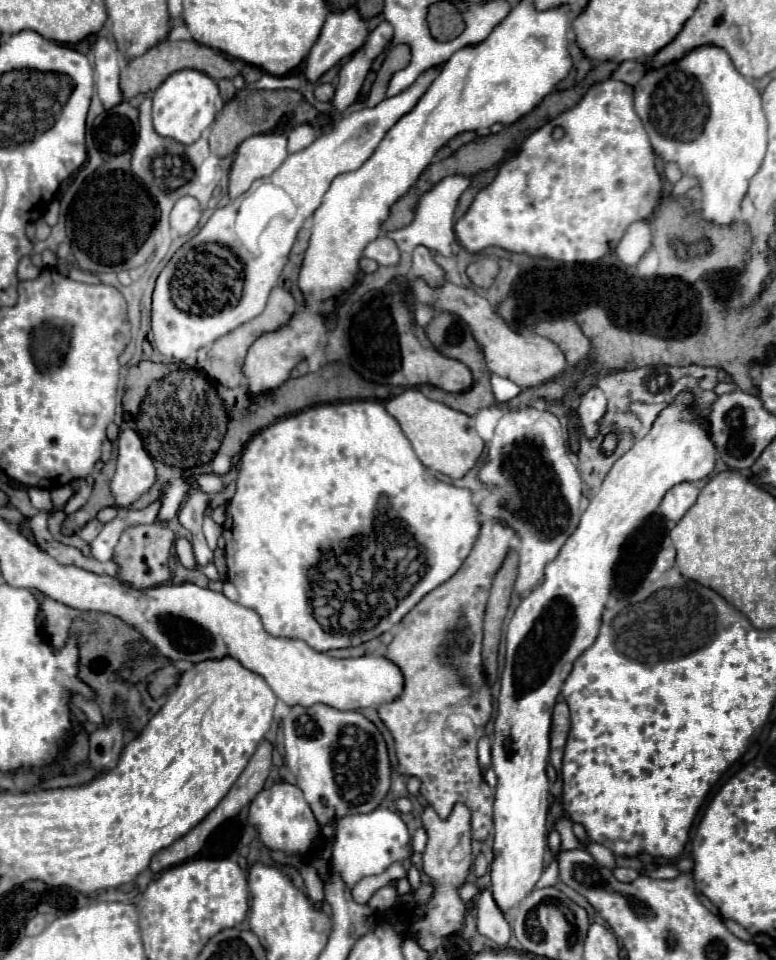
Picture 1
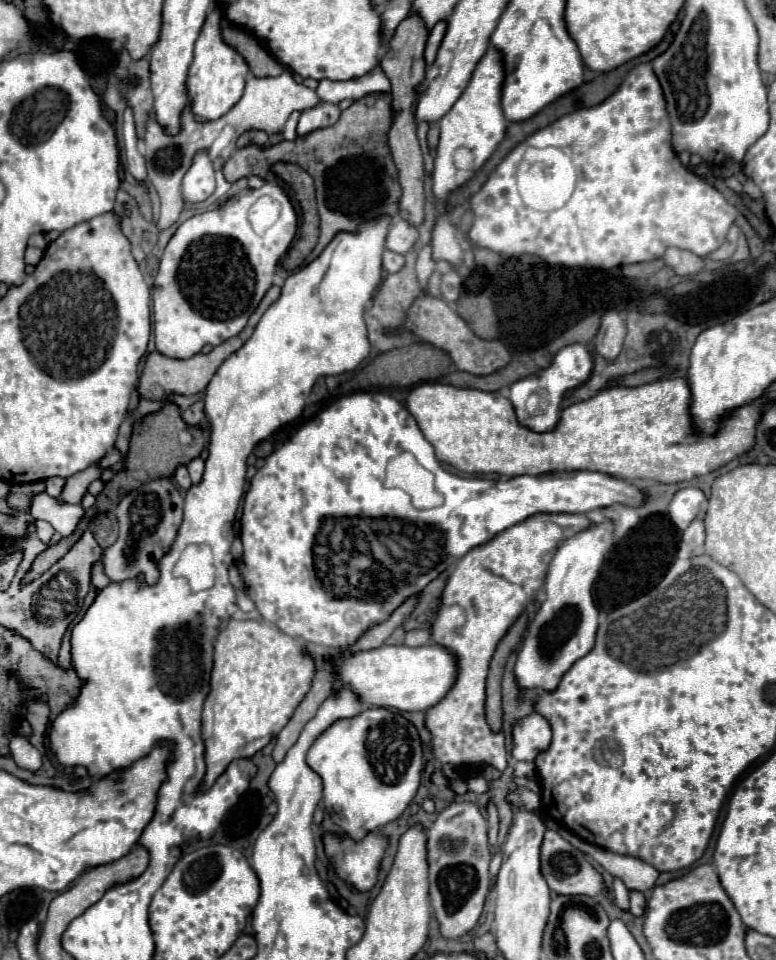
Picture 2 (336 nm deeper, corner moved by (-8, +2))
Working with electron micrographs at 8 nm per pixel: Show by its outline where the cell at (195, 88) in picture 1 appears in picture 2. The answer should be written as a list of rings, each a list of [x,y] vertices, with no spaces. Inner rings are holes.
[[[215,7],[207,15],[205,25],[201,29],[201,35],[195,45],[195,57],[187,77],[187,91],[193,103],[193,113],[199,121],[211,121],[223,117],[241,99],[245,77],[249,73],[249,65],[245,63],[245,59],[241,59],[241,55],[237,55],[237,51],[233,51],[233,47],[229,47],[221,39],[221,21],[223,11]]]

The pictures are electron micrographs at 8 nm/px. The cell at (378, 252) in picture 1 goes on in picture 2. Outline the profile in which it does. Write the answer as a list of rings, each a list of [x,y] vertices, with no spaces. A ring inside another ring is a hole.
[[[397,219],[395,223],[391,223],[389,227],[389,233],[387,233],[387,241],[385,241],[385,247],[395,251],[395,253],[407,253],[409,249],[413,249],[413,245],[417,243],[419,239],[419,231],[415,225],[403,221],[403,219]]]

